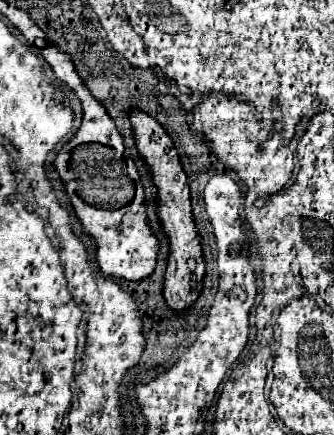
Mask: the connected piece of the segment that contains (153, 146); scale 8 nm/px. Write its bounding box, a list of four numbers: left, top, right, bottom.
[131,112,205,314]

